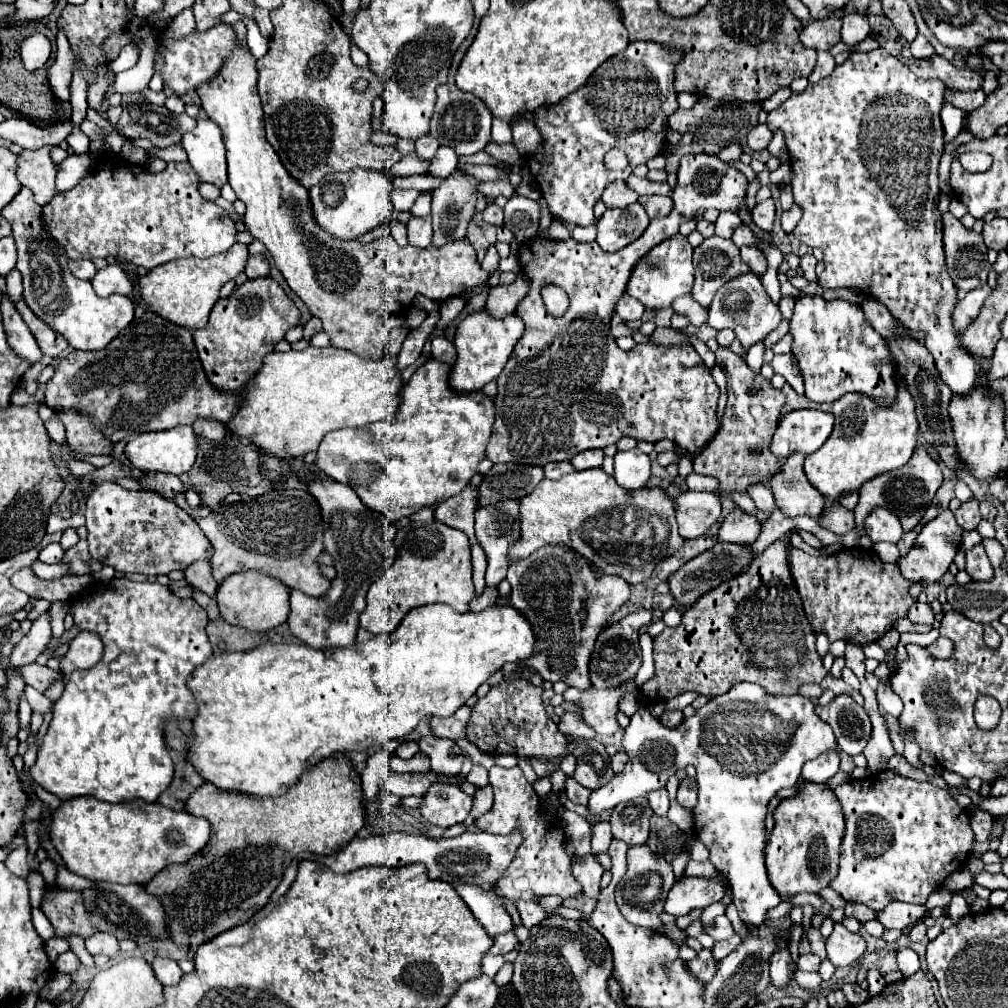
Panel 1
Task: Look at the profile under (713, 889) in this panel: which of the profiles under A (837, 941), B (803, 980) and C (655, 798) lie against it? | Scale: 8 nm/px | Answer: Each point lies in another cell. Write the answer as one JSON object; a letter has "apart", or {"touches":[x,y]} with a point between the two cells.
{"A":"apart","B":"apart","C":"apart"}

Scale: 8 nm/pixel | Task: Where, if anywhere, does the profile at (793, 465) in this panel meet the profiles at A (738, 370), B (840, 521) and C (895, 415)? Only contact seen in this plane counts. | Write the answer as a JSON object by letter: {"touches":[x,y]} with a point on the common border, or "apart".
{"A":{"touches":[775,473]},"B":{"touches":[822,510]},"C":{"touches":[811,483]}}

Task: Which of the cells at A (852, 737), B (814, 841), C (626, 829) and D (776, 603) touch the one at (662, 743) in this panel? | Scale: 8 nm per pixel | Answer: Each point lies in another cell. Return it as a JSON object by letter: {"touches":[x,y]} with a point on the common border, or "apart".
{"A":{"touches":[829,726]},"B":{"touches":[767,873]},"C":{"touches":[628,800]},"D":{"touches":[759,686]}}

